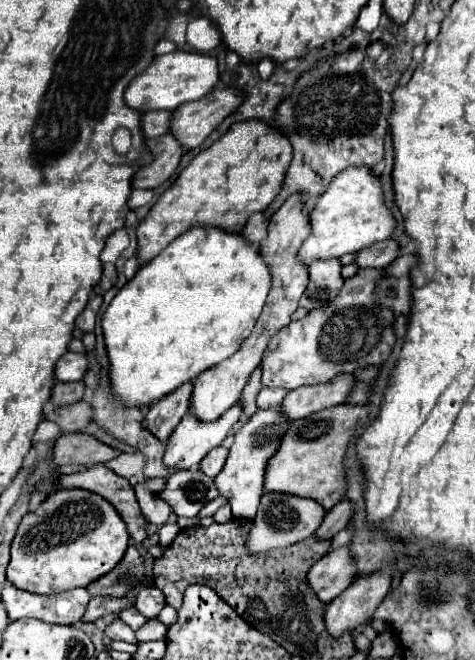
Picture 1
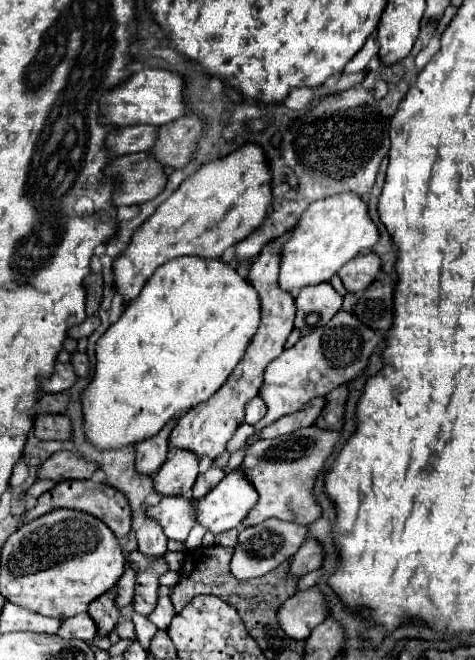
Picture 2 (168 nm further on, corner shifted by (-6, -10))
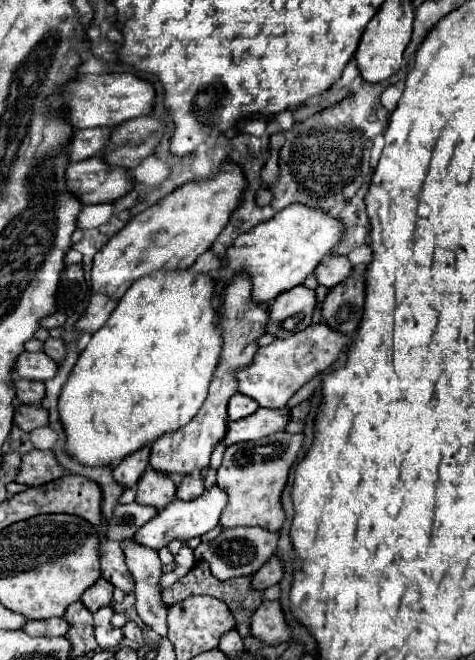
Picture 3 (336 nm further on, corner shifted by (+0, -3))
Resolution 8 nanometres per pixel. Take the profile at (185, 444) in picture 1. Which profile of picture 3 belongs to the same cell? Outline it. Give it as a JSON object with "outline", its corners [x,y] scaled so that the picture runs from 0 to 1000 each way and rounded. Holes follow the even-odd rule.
{"outline":[[[316,711],[303,714],[295,729],[286,732],[286,762],[324,768],[324,771],[345,771],[371,747],[371,735],[362,726],[349,726],[349,720],[333,720]]]}

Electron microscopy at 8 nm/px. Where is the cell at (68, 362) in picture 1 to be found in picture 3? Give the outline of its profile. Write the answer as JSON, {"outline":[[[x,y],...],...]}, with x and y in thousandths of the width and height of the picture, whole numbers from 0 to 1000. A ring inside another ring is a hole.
{"outline":[[[51,532],[46,538],[38,538],[34,550],[29,550],[29,562],[51,571],[51,574],[63,574],[63,577],[97,577],[97,574],[109,574],[122,562],[118,550],[93,538],[93,535],[59,535]]]}

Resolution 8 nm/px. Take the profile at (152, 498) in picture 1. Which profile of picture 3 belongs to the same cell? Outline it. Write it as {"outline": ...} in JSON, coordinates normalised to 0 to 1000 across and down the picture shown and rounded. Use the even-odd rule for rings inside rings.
{"outline":[[[274,817],[257,820],[257,835],[265,841],[265,859],[282,874],[286,926],[299,944],[324,953],[337,965],[349,965],[354,917],[341,911],[337,895],[341,853],[333,838],[312,835],[312,829],[291,829],[286,823],[274,823]]]}

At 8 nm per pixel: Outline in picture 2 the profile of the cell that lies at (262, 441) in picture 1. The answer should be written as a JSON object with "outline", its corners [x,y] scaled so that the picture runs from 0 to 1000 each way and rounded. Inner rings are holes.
{"outline":[[[509,706],[493,709],[472,727],[434,748],[417,764],[417,794],[438,797],[446,809],[484,800],[505,800],[531,767],[543,761],[543,745],[522,727]]]}

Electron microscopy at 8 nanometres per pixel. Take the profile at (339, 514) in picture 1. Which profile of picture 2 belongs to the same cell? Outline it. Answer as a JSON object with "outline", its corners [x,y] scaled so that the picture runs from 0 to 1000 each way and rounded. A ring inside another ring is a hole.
{"outline":[[[648,815],[632,833],[623,836],[623,842],[615,845],[615,858],[611,867],[623,873],[640,873],[665,861],[674,861],[682,852],[682,830],[665,815]]]}

